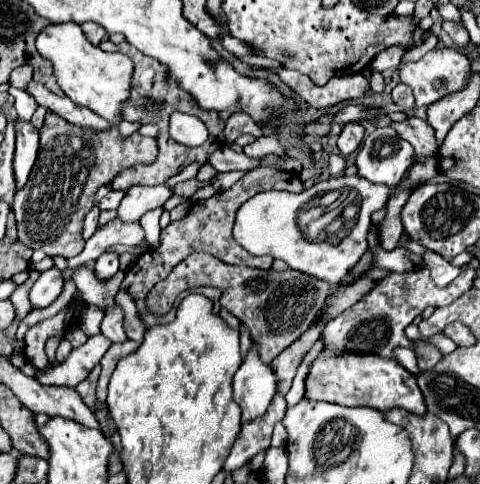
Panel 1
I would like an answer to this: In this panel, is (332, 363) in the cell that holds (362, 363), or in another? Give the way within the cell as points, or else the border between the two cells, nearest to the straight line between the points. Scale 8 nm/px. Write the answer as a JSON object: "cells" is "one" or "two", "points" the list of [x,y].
{"cells":"one","points":[[343,372]]}

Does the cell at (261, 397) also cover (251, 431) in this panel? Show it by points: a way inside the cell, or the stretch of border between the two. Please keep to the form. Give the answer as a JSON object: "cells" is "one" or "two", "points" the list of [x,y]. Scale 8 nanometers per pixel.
{"cells":"two","points":[[241,423],[253,422],[256,418],[264,416],[274,396],[277,395]]}

